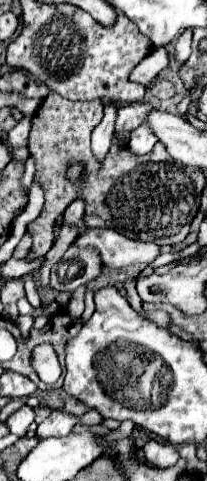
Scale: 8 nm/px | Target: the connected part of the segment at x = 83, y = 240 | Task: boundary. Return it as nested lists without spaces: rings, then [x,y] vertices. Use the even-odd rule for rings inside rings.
[[[87,228],[85,234],[77,236],[75,246],[95,246],[107,270],[119,270],[127,266],[147,266],[159,256],[159,246],[155,242],[131,240],[111,228],[109,230]]]

